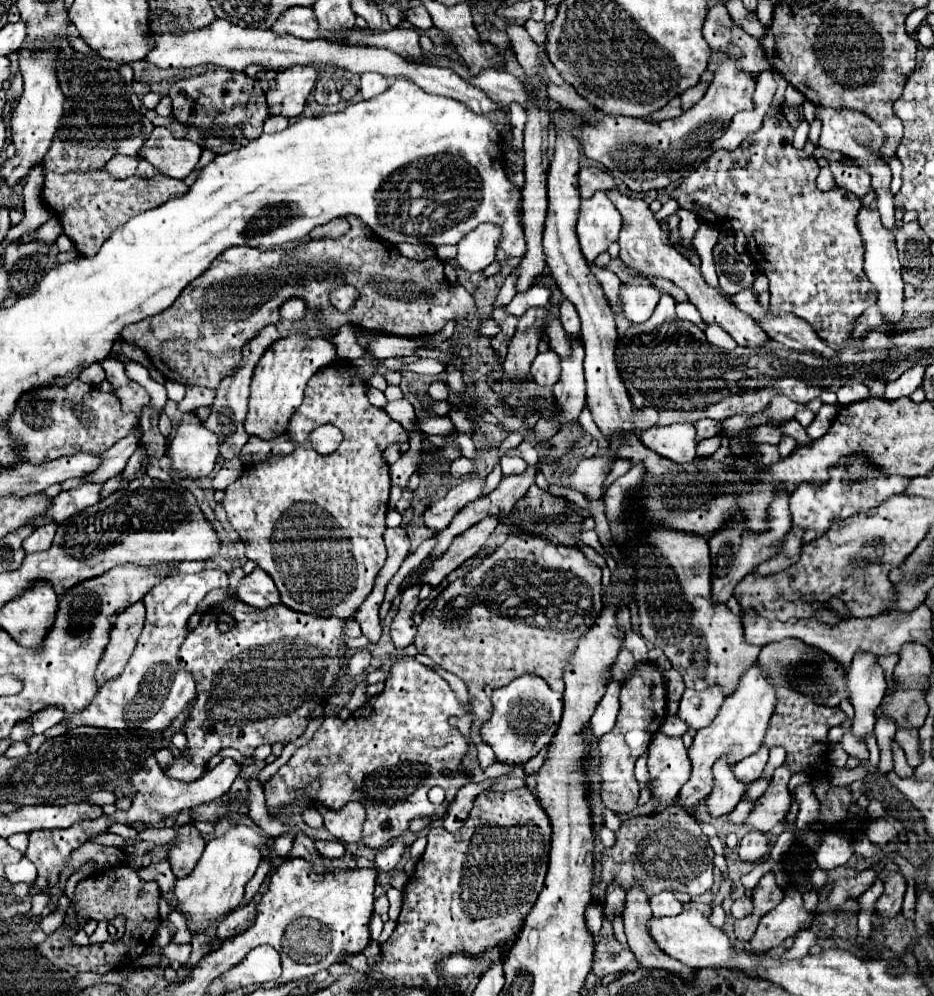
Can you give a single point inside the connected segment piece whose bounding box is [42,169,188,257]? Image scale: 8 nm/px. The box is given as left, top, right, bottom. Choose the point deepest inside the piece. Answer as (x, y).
(91, 206)

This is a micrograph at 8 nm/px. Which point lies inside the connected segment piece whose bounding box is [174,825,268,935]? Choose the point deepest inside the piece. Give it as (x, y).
(216, 886)

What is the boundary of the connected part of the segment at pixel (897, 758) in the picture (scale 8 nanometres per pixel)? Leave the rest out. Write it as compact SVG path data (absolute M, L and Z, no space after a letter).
M896 741L892 743L892 749L894 749L894 773L898 777L912 777L914 769L906 763L906 755L904 755L904 751L900 749L900 745Z

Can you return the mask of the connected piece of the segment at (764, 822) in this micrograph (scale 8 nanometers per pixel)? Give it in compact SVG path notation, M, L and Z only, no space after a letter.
M788 765L778 767L766 793L756 799L748 819L744 823L748 823L760 831L770 831L776 823L780 823L786 817L786 813L790 809L790 801L792 801L788 789L786 789L788 781L790 781Z

